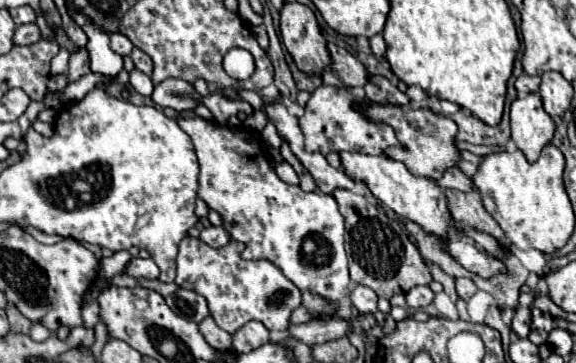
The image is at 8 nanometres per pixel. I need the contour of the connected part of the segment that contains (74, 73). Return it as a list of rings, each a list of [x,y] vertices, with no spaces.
[[[79,47],[71,59],[69,59],[69,69],[67,69],[67,75],[69,75],[69,81],[77,81],[79,77],[87,75],[91,69],[89,69],[89,55],[87,55],[87,49],[85,47]]]

